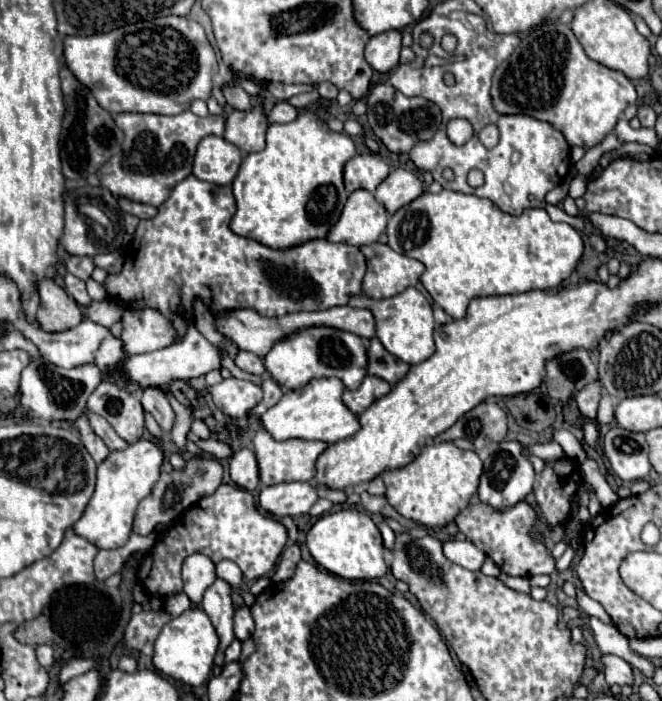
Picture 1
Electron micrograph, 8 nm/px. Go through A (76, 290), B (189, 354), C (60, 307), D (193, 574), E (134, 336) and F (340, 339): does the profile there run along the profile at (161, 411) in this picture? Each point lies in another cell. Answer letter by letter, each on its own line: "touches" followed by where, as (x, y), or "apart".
A: apart
B: touches (154, 386)
C: apart
D: apart
E: apart
F: apart

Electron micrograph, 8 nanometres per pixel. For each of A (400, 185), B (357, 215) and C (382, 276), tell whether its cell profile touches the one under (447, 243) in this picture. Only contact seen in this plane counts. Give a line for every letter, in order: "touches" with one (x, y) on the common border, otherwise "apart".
A: touches (408, 203)
B: touches (386, 223)
C: touches (408, 256)

